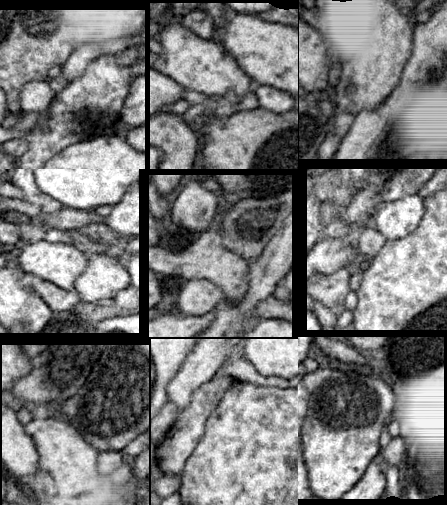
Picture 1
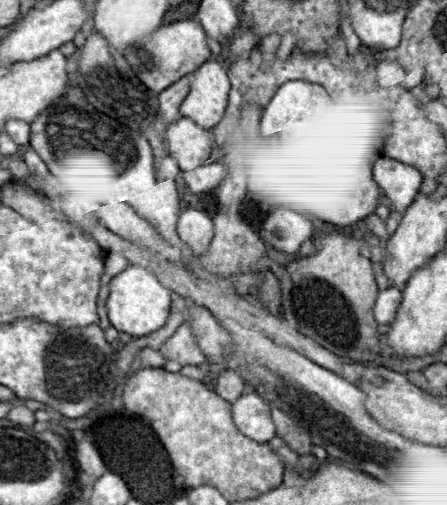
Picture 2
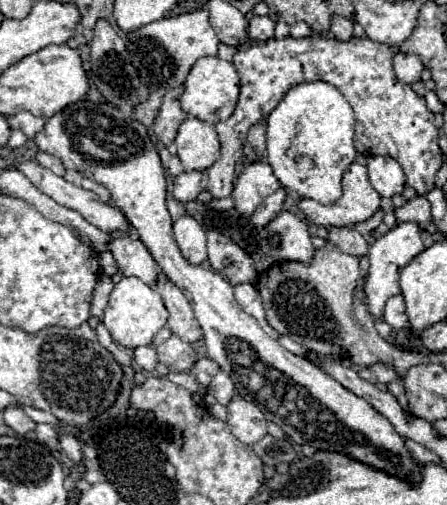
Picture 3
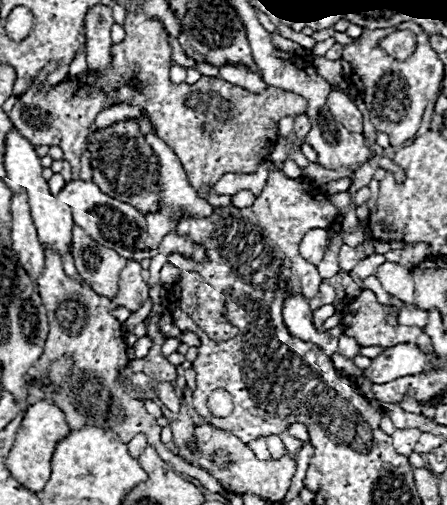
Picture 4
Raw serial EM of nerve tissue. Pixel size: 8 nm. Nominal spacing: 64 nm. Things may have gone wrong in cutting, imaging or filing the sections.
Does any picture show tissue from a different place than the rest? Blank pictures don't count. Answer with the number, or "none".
4

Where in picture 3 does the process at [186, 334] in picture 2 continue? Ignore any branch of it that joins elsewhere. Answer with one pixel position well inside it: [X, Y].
[177, 356]

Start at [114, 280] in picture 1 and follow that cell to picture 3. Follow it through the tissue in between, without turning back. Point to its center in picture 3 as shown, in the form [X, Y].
[198, 148]

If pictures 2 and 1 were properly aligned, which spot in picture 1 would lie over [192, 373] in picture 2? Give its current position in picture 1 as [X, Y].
[358, 279]

